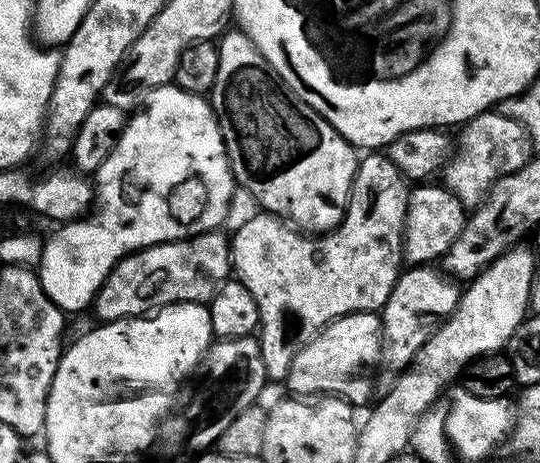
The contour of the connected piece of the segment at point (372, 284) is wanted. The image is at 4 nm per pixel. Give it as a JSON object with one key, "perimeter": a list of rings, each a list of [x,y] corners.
{"perimeter":[[[380,160],[365,161],[352,185],[352,200],[342,233],[331,240],[313,240],[297,232],[285,219],[261,212],[249,220],[243,228],[231,235],[232,270],[238,281],[253,297],[259,314],[258,339],[260,359],[265,365],[267,377],[274,383],[285,381],[290,372],[290,360],[294,352],[306,340],[306,336],[324,318],[332,314],[342,314],[350,310],[363,311],[371,307],[389,277],[394,262],[394,239],[397,219],[402,203],[401,175],[395,174],[391,167]]]}

